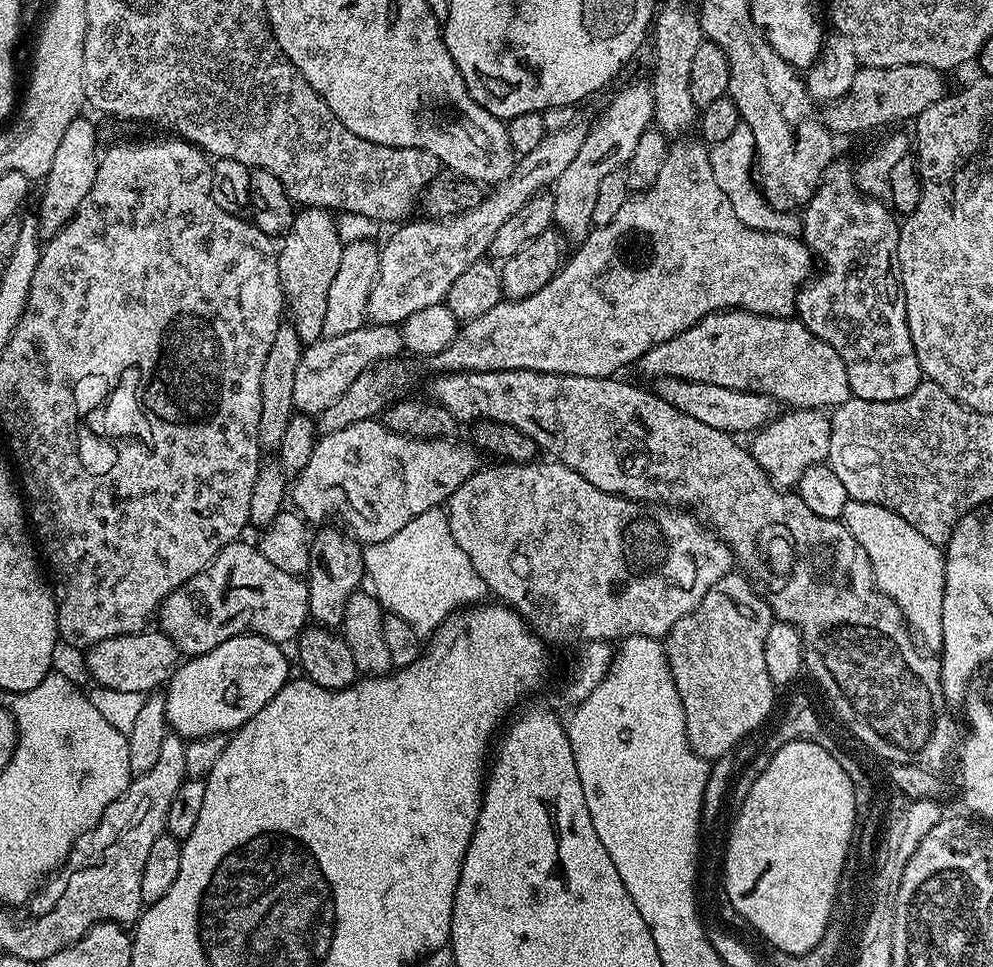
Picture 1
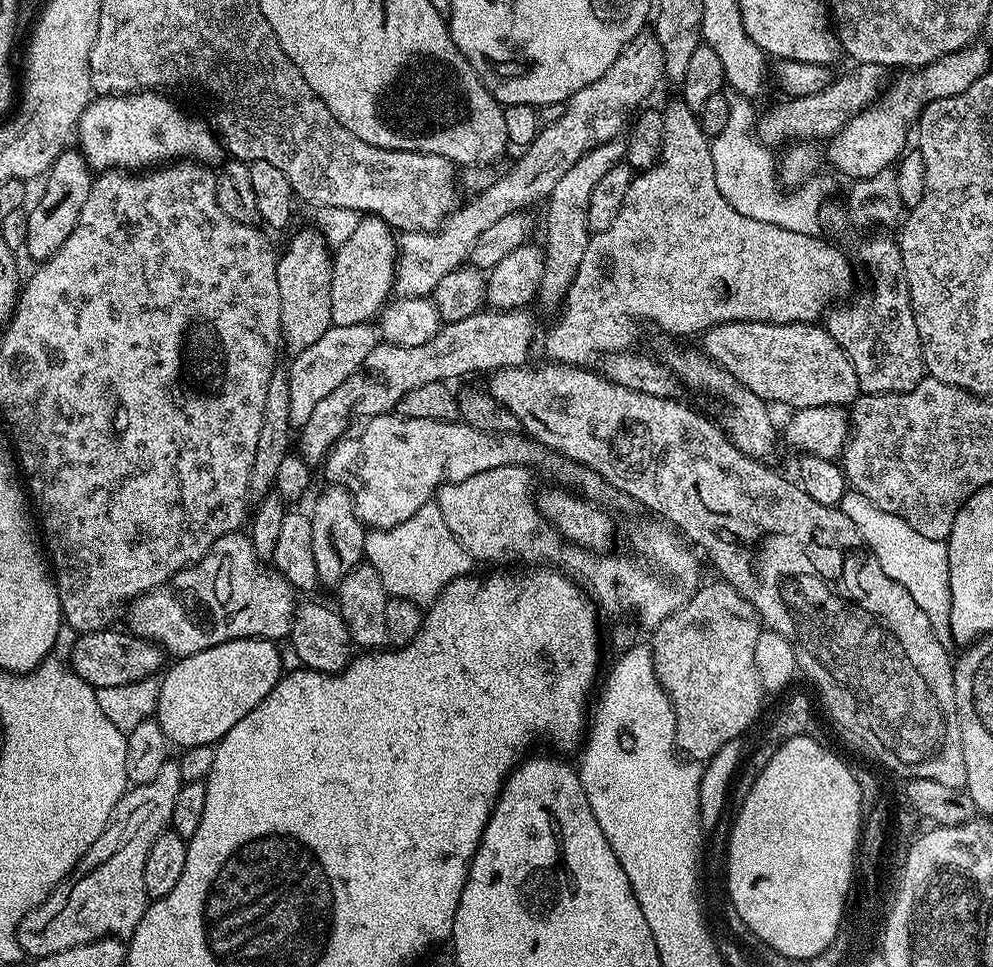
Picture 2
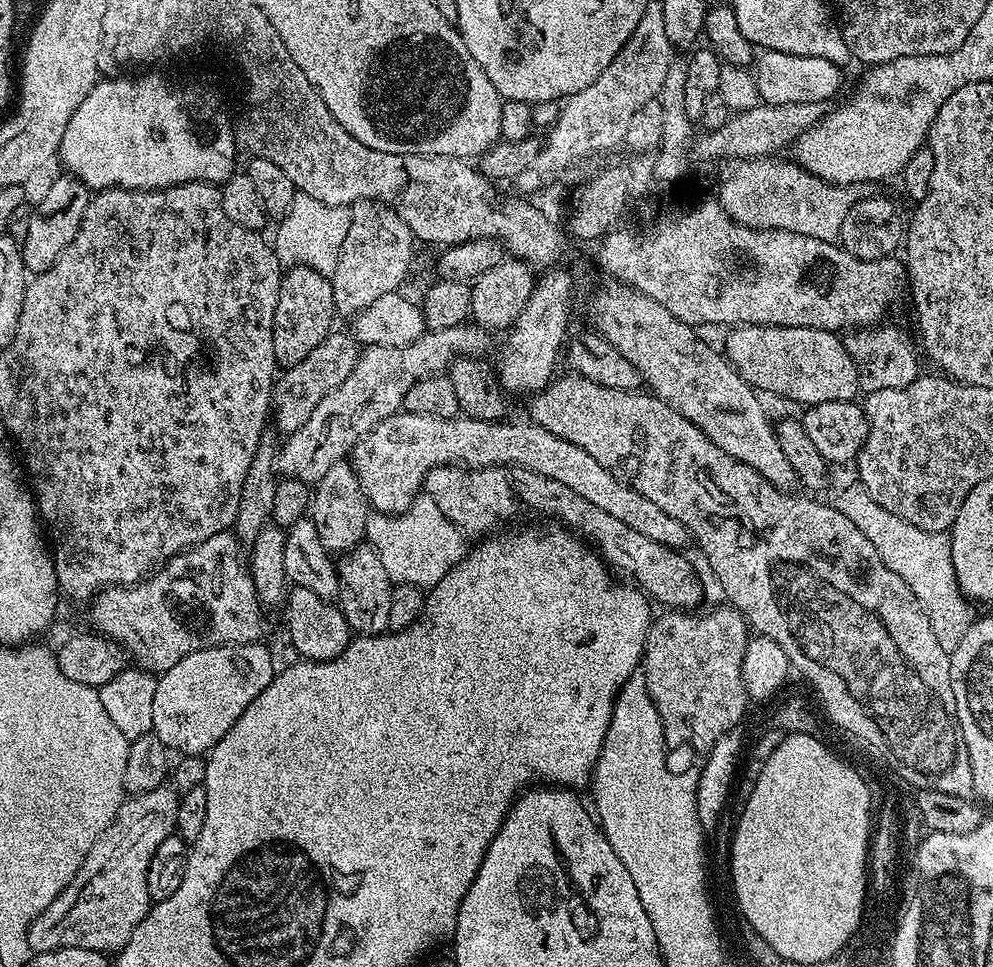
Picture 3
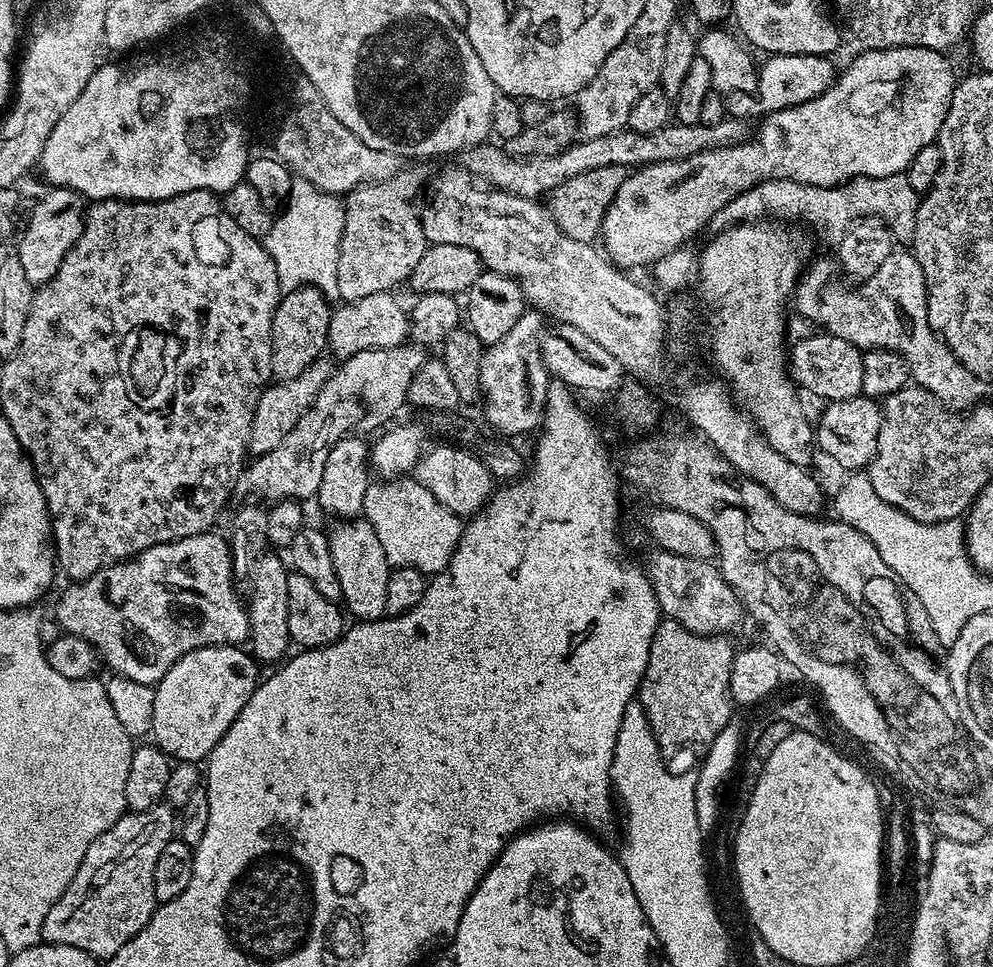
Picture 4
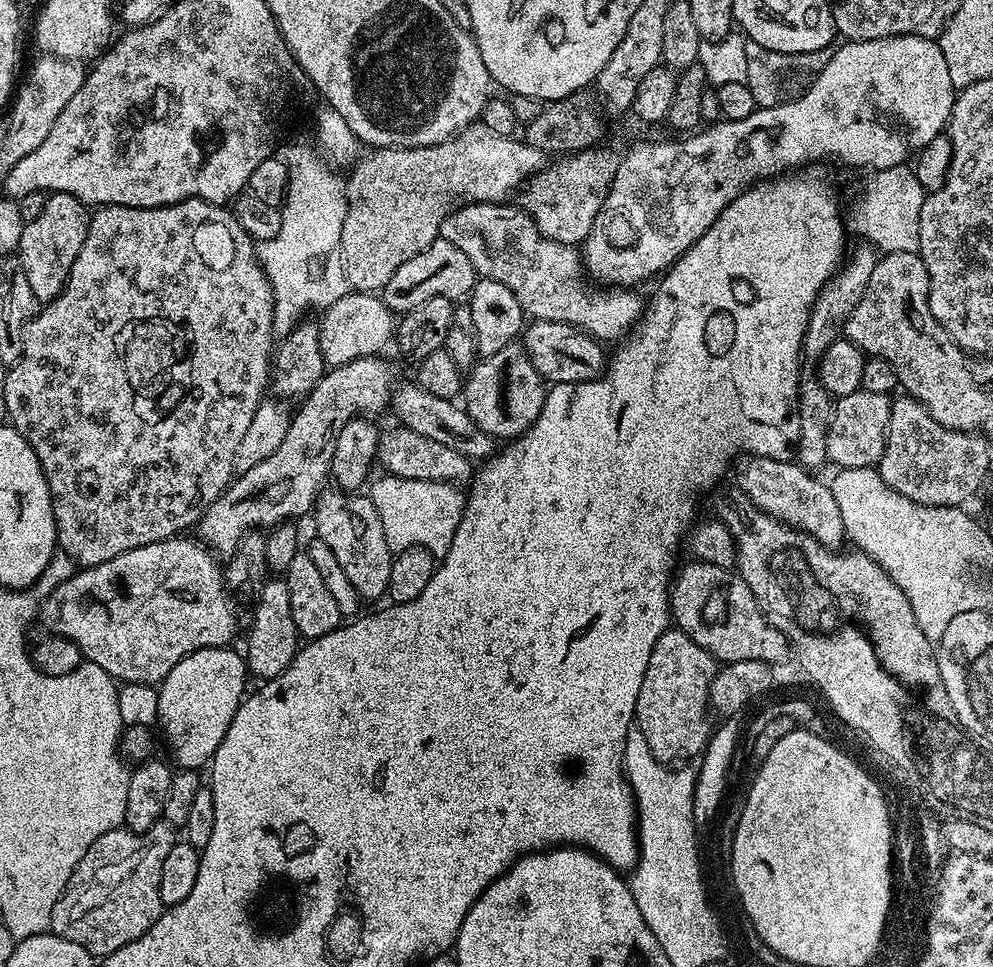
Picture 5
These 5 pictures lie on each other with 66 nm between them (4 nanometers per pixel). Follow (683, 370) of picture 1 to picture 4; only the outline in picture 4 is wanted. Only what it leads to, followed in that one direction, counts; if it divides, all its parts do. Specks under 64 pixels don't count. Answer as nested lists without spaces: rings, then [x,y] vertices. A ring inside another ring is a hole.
[[[816,334],[800,340],[790,348],[790,375],[805,393],[821,396],[821,401],[845,400],[862,393],[864,352],[837,336]]]

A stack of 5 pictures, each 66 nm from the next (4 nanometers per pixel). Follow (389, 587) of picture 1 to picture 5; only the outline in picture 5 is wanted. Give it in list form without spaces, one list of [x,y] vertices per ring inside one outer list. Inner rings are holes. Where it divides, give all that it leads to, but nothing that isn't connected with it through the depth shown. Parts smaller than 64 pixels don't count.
[[[380,474],[374,480],[371,481],[370,498],[374,502],[374,510],[378,510],[378,518],[382,518],[382,530],[393,553],[407,548],[424,548],[437,558],[444,557],[452,545],[454,530],[458,530],[458,522],[464,516],[465,493],[459,492],[455,483],[446,480],[415,480],[391,474]]]

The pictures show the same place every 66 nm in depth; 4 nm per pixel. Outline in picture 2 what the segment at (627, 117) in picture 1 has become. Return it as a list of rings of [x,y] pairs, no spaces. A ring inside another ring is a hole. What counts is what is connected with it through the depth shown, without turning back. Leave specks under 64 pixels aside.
[[[617,138],[590,150],[580,158],[558,183],[546,201],[548,207],[548,248],[543,249],[544,273],[540,283],[539,303],[559,305],[568,287],[574,282],[574,274],[578,274],[578,266],[582,266],[582,254],[586,254],[586,246],[590,229],[588,226],[588,211],[590,210],[590,196],[594,188],[614,166],[621,163],[626,156],[626,144],[623,139]]]

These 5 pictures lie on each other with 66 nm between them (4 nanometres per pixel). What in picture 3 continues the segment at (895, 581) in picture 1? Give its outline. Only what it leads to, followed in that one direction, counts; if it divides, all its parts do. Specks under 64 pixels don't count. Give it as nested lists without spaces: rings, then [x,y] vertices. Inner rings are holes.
[[[859,482],[846,485],[841,490],[840,497],[834,500],[834,507],[846,514],[846,518],[850,518],[850,522],[854,522],[854,526],[858,526],[858,530],[862,530],[866,538],[870,538],[870,542],[874,542],[874,550],[878,550],[882,562],[886,562],[886,566],[894,570],[894,574],[898,574],[898,578],[902,578],[902,582],[906,582],[910,590],[914,590],[914,594],[930,614],[930,622],[934,626],[934,634],[938,634],[938,642],[951,654],[958,642],[962,642],[962,634],[966,634],[974,616],[973,613],[968,613],[969,601],[960,591],[960,583],[954,572],[949,533],[927,532],[890,514],[890,510],[878,506],[878,502],[870,498],[864,485]]]

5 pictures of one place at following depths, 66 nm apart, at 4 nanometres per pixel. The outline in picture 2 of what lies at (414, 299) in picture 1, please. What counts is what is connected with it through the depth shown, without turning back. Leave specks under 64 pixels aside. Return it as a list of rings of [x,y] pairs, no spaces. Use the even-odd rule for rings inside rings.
[[[655,31],[640,32],[624,47],[622,54],[614,58],[614,66],[610,66],[598,82],[582,86],[578,94],[566,101],[558,122],[541,127],[532,145],[517,155],[520,157],[516,165],[505,176],[497,175],[489,188],[473,195],[465,208],[464,205],[459,207],[436,231],[406,232],[399,237],[395,291],[404,298],[431,297],[438,282],[471,257],[476,239],[483,232],[490,230],[494,222],[506,218],[506,214],[531,209],[531,204],[539,200],[540,203],[547,201],[558,178],[562,178],[562,174],[566,174],[566,170],[570,170],[570,166],[574,166],[590,150],[617,139],[625,131],[633,113],[645,103],[643,100],[664,79],[662,42],[658,42]]]

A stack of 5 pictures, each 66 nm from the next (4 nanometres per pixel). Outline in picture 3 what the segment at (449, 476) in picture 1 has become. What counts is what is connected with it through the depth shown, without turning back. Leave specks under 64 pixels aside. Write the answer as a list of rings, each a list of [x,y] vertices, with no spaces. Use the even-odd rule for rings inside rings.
[[[403,410],[395,416],[373,423],[373,428],[357,439],[350,452],[350,463],[356,471],[356,477],[364,488],[369,505],[375,511],[385,514],[404,512],[412,501],[421,495],[426,474],[431,468],[443,464],[470,468],[495,468],[497,466],[515,466],[546,474],[562,486],[570,486],[574,494],[582,494],[586,502],[594,502],[598,510],[614,514],[630,530],[662,542],[662,546],[677,550],[687,549],[690,544],[690,529],[670,518],[666,510],[642,498],[638,490],[626,486],[602,466],[594,462],[586,450],[550,434],[542,426],[531,422],[525,424],[508,424],[499,420],[474,420],[463,414],[454,418],[434,418],[426,414],[414,414]]]

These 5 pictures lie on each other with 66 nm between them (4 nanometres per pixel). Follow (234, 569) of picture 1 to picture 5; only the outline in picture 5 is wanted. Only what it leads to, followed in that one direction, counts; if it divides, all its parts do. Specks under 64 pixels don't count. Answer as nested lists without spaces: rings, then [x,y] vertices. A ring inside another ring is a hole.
[[[173,538],[150,542],[146,546],[138,546],[134,550],[126,550],[114,558],[110,558],[101,564],[95,564],[92,568],[81,567],[69,580],[63,580],[52,592],[43,598],[44,605],[40,608],[40,616],[44,619],[47,631],[53,636],[61,636],[70,642],[74,642],[80,648],[81,657],[90,663],[96,663],[106,674],[112,676],[116,682],[124,684],[159,685],[160,681],[182,662],[191,652],[197,652],[203,648],[223,648],[231,645],[232,635],[236,632],[236,616],[228,605],[230,593],[224,583],[224,574],[221,565],[216,565],[217,557],[199,539],[184,540],[188,538]]]

